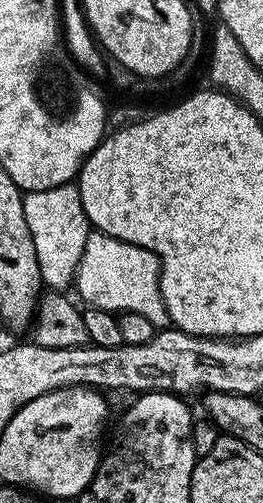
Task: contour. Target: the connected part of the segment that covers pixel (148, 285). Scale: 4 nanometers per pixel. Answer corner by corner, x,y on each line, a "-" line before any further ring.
90,232
87,247
83,247
83,255
77,264
76,289
88,308
118,315
134,312
146,316
158,326
170,324
169,312
161,294
161,262
151,251
106,233

